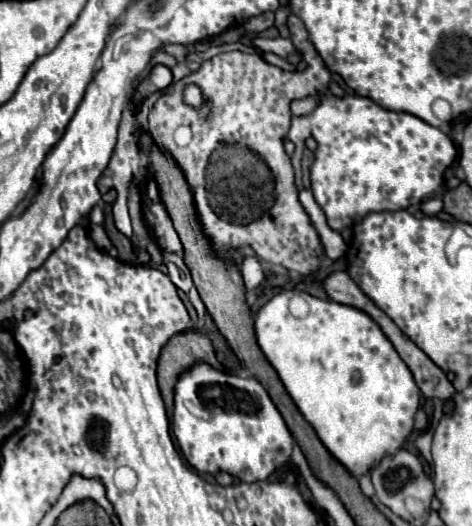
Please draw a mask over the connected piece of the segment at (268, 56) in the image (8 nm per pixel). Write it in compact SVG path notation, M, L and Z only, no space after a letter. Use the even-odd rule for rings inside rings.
M264 53L262 57L264 57L270 65L276 65L276 67L280 67L280 69L284 69L284 71L296 71L294 65L290 65L286 59L282 59L282 57L274 55L274 53Z

